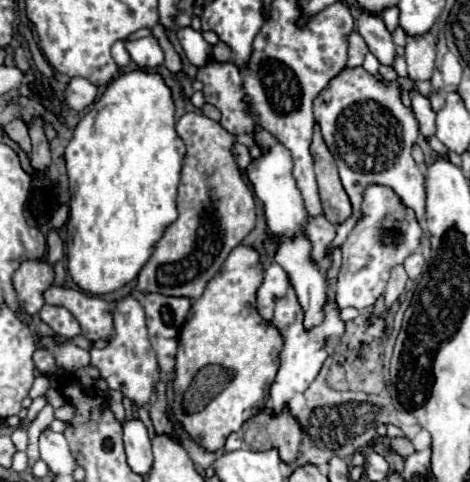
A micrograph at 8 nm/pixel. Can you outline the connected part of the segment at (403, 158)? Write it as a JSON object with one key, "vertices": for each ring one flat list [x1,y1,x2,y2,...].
{"vertices":[[343,67,341,73,335,75,315,97,313,111,315,121,321,127,321,135,339,167,341,183,353,205,353,215,337,227,337,235,331,241,329,253,345,243,353,225,361,219,363,193,373,183,391,187,401,203,415,211,417,219,425,215,425,169,421,169,411,157,411,147,417,145,419,137,419,123,413,111,401,103,395,81,385,85,371,77,363,67]]}

